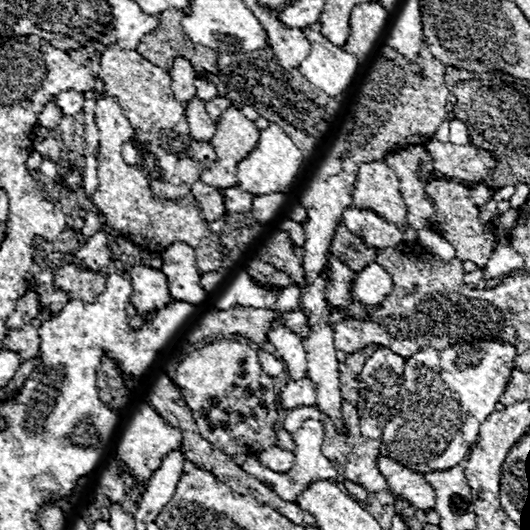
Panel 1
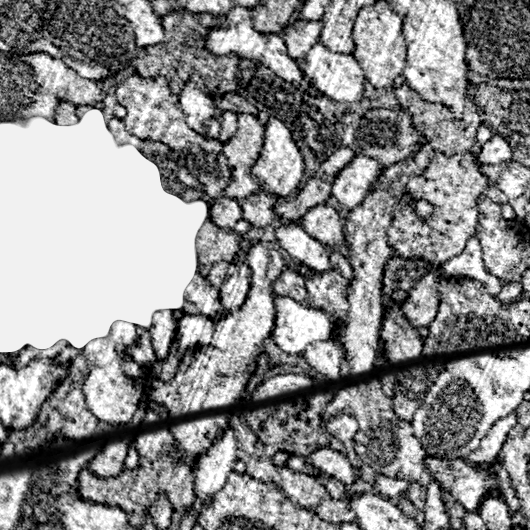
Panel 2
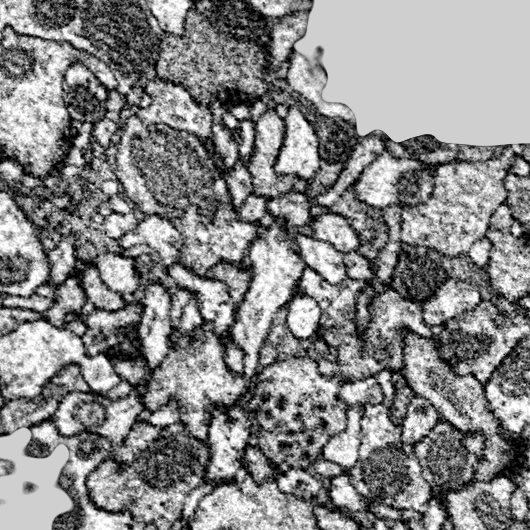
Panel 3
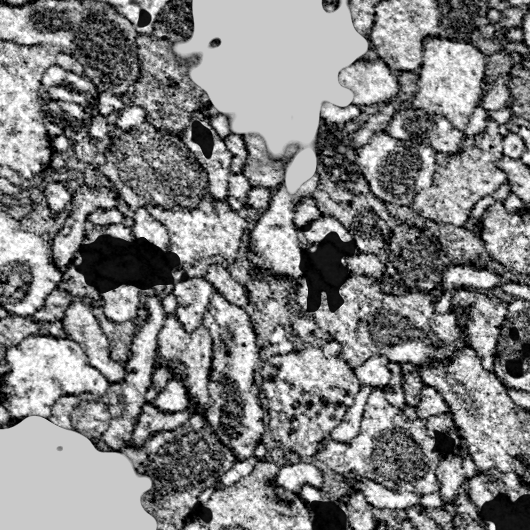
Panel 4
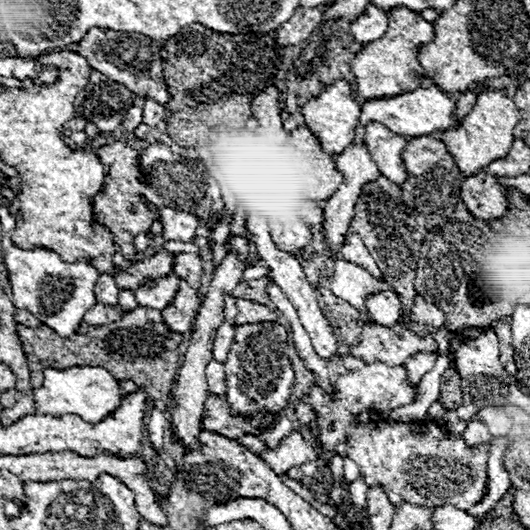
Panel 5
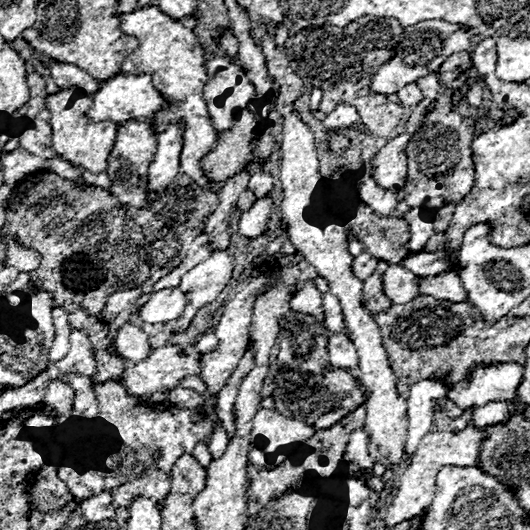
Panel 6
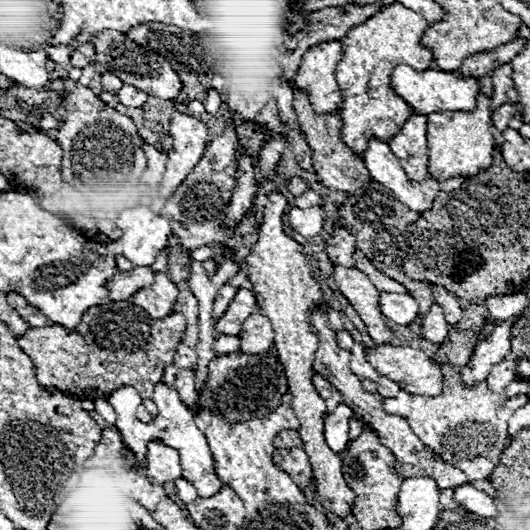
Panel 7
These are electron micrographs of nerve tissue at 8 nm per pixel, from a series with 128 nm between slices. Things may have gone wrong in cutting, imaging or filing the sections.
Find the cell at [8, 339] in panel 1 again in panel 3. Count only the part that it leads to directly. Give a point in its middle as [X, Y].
[69, 298]

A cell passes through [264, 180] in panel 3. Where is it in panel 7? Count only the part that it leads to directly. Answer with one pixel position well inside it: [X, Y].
[340, 170]

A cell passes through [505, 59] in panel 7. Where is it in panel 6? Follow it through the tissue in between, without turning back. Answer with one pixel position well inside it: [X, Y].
[64, 75]

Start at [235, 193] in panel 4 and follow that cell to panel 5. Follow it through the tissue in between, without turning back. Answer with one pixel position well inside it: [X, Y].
[289, 234]

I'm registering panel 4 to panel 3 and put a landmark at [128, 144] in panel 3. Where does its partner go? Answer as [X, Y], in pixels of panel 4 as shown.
[112, 148]

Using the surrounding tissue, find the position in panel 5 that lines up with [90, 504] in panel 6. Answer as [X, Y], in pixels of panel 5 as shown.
[477, 517]

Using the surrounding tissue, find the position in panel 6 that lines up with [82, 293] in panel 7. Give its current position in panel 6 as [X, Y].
[464, 289]

